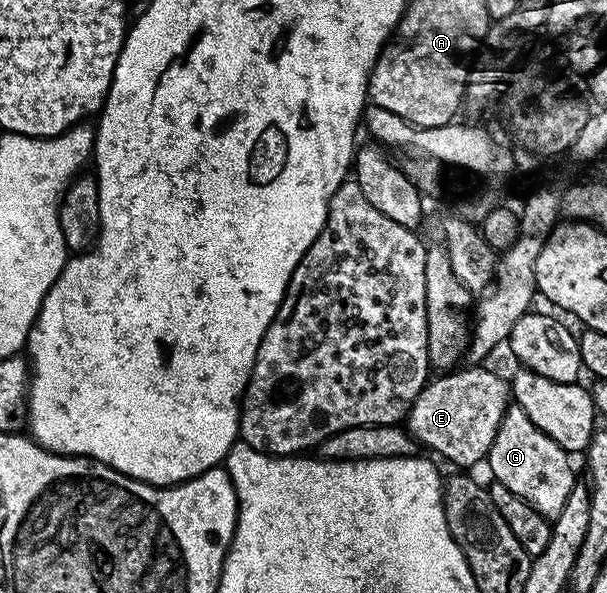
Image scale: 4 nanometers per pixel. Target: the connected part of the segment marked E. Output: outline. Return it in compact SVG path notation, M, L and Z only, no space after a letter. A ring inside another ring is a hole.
M487 366L467 367L471 368L460 367L458 370L436 375L439 377L436 380L434 377L423 387L421 394L417 394L417 398L411 403L411 408L405 417L407 431L422 447L424 444L429 451L436 452L436 454L431 454L436 457L444 456L451 464L460 464L458 467L463 470L471 470L474 464L482 465L486 461L489 450L497 438L497 430L513 400L508 381L504 377L502 380L497 373L483 368Z

